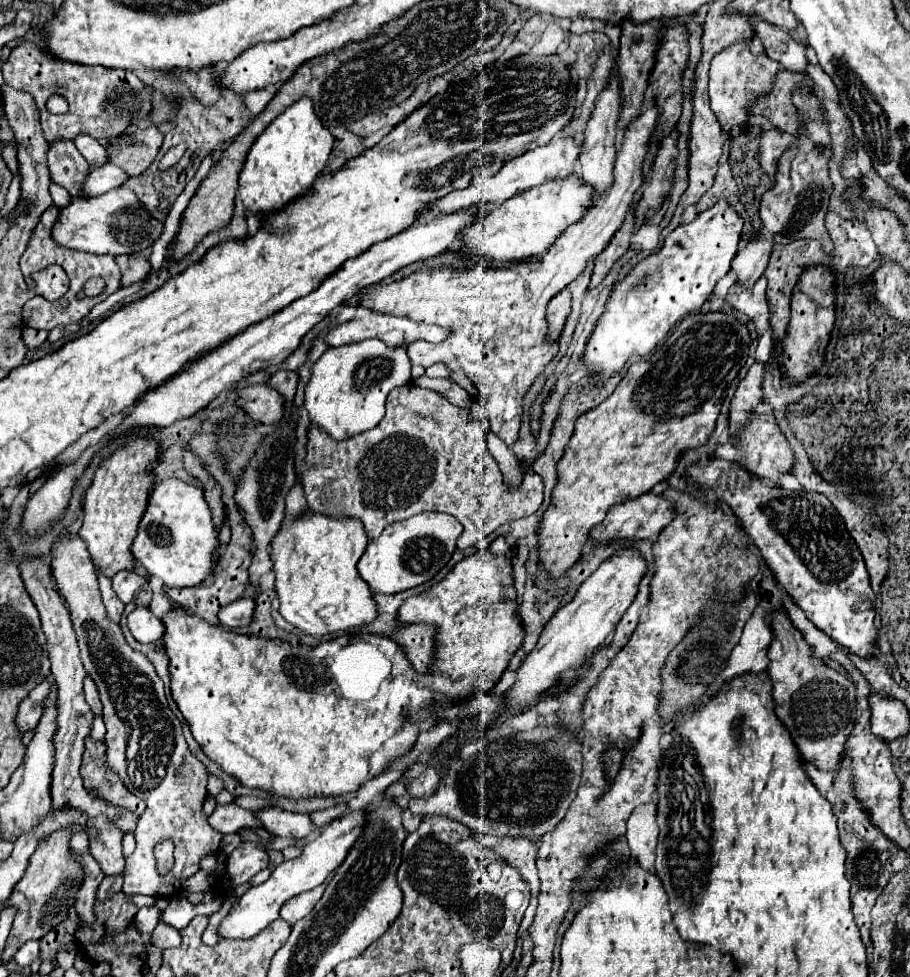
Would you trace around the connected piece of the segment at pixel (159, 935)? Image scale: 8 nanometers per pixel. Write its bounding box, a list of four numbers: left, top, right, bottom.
[152,921,181,950]

